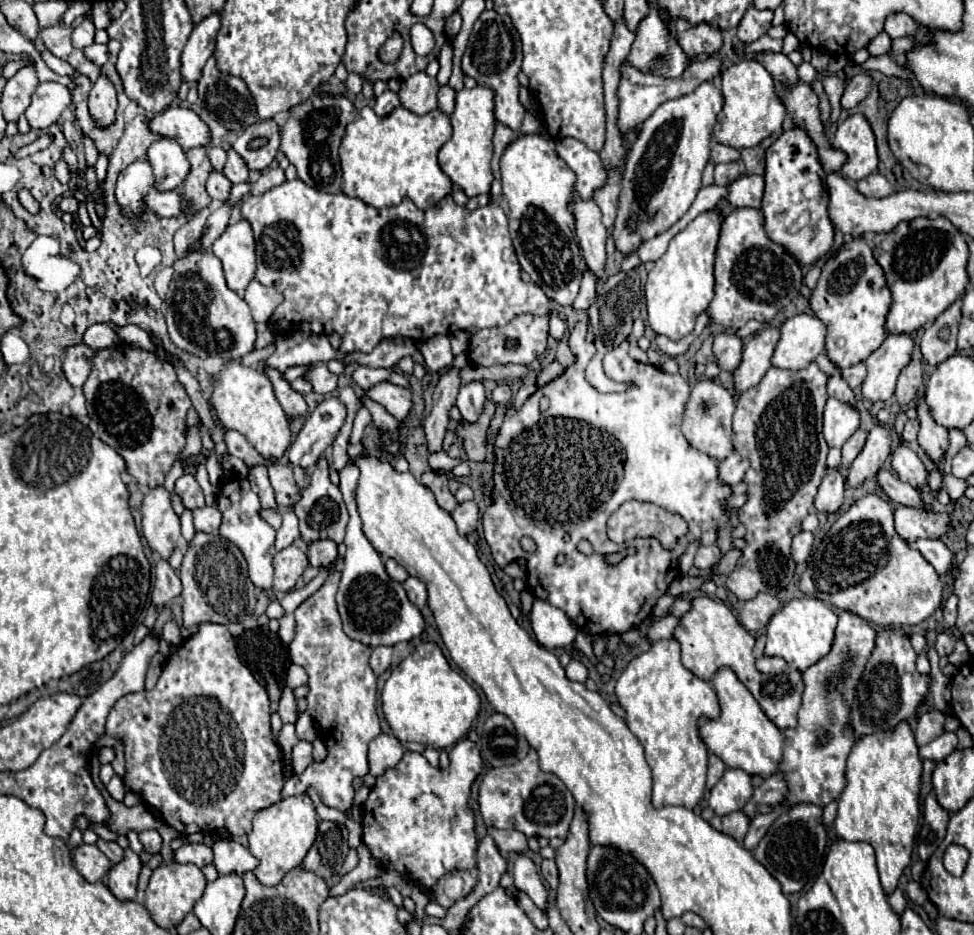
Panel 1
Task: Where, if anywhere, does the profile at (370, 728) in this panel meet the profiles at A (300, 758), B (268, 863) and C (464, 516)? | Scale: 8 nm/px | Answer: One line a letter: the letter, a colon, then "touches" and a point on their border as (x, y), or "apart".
A: touches (305, 768)
B: touches (294, 795)
C: apart

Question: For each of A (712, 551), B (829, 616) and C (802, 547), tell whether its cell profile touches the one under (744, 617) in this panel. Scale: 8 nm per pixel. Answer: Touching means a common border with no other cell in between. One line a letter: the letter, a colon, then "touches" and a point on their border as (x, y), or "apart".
A: apart
B: touches (772, 616)
C: apart

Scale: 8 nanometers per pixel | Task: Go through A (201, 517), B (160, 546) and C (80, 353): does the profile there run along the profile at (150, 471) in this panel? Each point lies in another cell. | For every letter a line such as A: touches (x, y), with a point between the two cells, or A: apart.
A: apart
B: touches (154, 487)
C: touches (90, 368)

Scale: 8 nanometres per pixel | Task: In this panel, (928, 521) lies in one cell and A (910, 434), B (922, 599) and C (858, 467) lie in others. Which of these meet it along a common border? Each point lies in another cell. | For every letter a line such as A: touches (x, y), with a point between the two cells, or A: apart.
A: apart
B: touches (894, 527)
C: apart

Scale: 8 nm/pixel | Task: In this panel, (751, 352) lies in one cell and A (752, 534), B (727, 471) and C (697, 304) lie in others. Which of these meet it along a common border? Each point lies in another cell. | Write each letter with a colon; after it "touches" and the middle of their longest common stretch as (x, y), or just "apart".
A: touches (759, 382)
B: apart
C: apart

